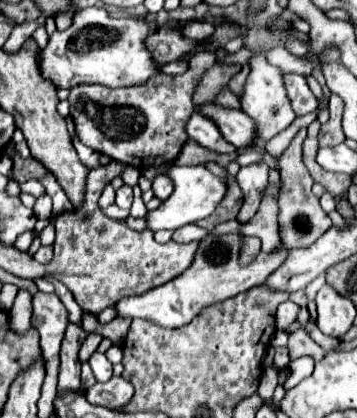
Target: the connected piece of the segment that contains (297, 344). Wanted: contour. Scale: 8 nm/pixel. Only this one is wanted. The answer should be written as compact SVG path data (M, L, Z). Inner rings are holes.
M299 327L299 329L293 331L293 333L289 333L289 343L287 343L287 347L289 347L291 359L303 357L303 355L311 355L315 361L321 359L321 347L309 337L309 333L307 333L303 327Z

